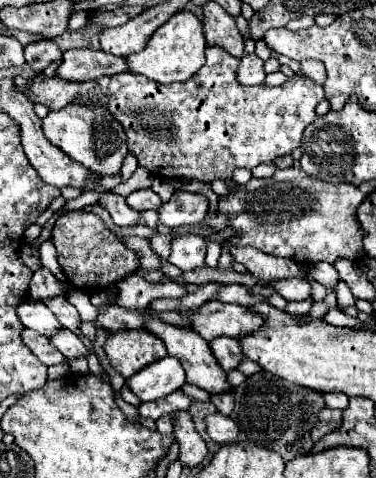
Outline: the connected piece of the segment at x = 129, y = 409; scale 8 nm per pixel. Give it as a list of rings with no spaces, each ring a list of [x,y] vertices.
[[[118,392],[115,396],[115,401],[118,407],[125,413],[127,416],[128,420],[131,423],[137,424],[137,416],[139,414],[138,408],[134,407],[133,405],[127,404],[120,395],[120,392]]]

